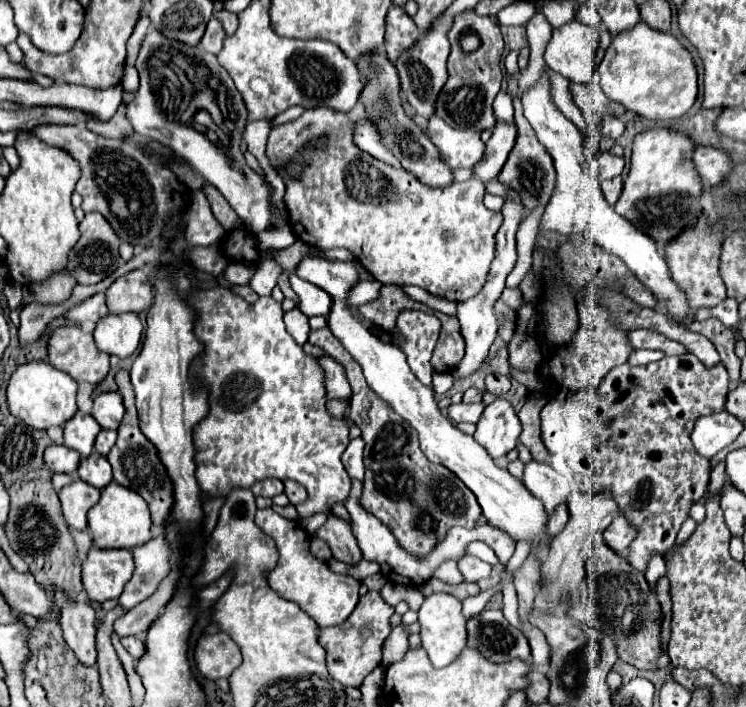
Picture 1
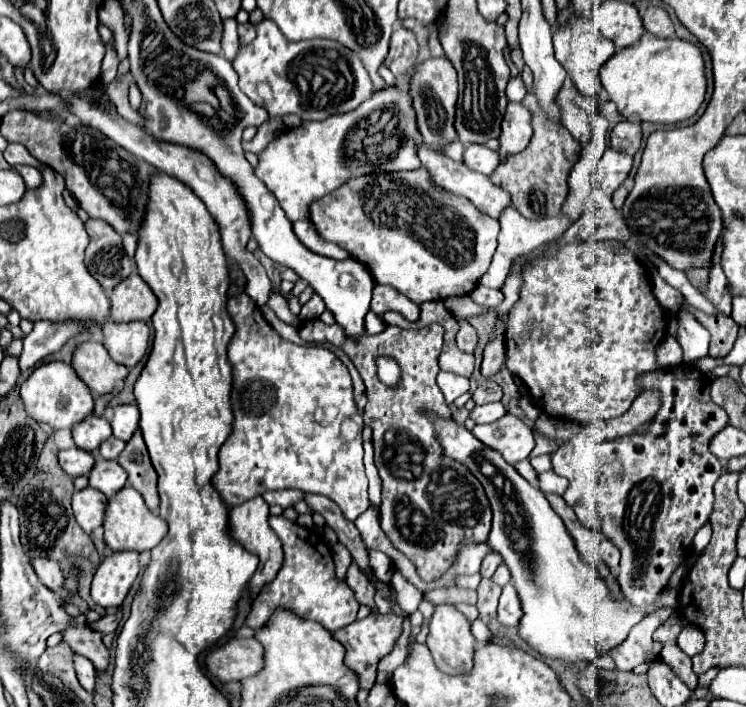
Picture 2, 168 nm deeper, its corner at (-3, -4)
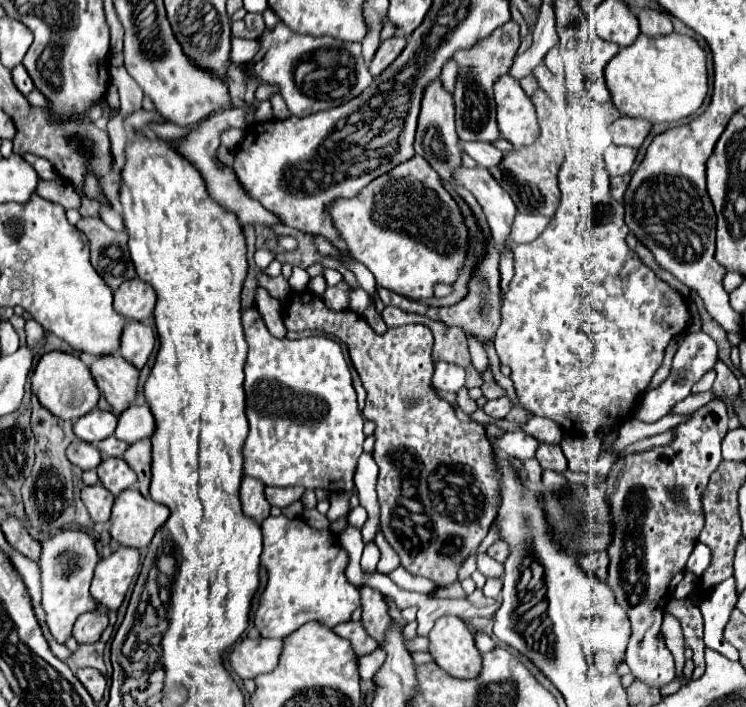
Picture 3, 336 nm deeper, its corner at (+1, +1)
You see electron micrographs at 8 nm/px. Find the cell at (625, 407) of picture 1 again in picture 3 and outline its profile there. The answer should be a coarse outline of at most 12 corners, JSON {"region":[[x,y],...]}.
{"region":[[722,401],[606,479],[608,587],[632,621],[626,663],[676,679],[664,607],[704,527]]}

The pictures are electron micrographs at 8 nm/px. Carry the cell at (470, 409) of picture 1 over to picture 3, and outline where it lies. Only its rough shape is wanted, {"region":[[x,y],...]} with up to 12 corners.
{"region":[[508,397],[488,401],[486,415],[502,419],[512,407]]}

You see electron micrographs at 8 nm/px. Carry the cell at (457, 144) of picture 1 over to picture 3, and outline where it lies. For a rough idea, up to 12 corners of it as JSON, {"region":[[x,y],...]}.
{"region":[[464,143],[462,149],[486,169],[502,161],[492,143]]}

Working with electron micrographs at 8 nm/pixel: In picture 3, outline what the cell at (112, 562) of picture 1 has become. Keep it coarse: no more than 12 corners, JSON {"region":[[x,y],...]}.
{"region":[[118,547],[100,559],[92,597],[118,609],[140,569],[140,553]]}

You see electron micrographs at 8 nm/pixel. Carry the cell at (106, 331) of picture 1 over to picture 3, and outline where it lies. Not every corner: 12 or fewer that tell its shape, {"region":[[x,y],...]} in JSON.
{"region":[[128,321],[120,355],[142,369],[154,349],[154,333],[142,321]]}

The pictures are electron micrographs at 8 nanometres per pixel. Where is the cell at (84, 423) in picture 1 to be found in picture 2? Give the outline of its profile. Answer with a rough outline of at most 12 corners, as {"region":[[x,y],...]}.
{"region":[[92,414],[72,428],[76,446],[94,452],[112,436],[104,416]]}

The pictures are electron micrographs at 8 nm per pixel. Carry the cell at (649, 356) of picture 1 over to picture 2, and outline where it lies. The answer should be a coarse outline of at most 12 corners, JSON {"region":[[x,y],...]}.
{"region":[[666,336],[658,348],[664,368],[682,364],[682,348],[676,338]]}

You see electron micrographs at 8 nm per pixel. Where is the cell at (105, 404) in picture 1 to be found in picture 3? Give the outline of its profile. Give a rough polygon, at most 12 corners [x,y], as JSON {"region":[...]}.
{"region":[[132,405],[118,415],[114,435],[134,443],[150,437],[154,417],[148,405]]}

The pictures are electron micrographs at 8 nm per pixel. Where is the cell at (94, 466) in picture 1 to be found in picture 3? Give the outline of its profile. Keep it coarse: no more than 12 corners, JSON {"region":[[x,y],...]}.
{"region":[[104,459],[98,477],[112,495],[136,483],[124,459]]}

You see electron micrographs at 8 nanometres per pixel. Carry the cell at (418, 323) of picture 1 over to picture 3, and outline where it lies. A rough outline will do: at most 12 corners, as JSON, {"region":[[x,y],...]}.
{"region":[[292,295],[290,331],[348,345],[376,423],[380,529],[454,583],[496,519],[484,425],[432,385],[432,331],[378,335]]}

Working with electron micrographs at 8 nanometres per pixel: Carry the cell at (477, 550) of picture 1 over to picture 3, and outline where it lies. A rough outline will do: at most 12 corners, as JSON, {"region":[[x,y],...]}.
{"region":[[486,579],[484,595],[496,599],[502,591],[502,579]]}

